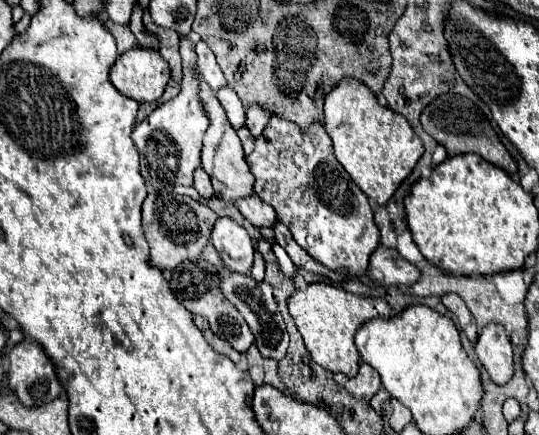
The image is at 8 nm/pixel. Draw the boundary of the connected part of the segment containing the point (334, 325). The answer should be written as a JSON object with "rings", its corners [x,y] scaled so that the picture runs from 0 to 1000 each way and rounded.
{"rings":[[[579,651],[568,664],[549,664],[534,687],[534,710],[579,830],[616,857],[638,857],[646,867],[657,867],[668,844],[668,811],[657,793],[660,756],[694,729],[727,729],[727,710],[712,687],[653,678],[631,660],[605,651]]]}

